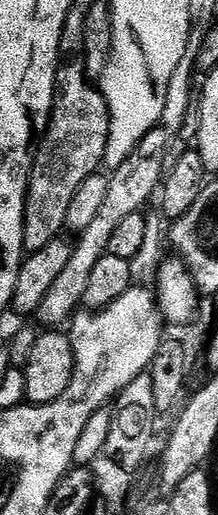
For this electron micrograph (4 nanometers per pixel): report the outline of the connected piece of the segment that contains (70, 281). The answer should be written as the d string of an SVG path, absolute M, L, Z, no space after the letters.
M168 84L166 94L166 106L162 110L160 122L153 126L150 134L138 142L134 154L122 162L111 175L108 176L108 189L106 199L104 199L100 213L94 217L94 222L86 226L86 230L79 233L75 241L70 262L66 262L66 267L62 269L62 274L58 274L58 279L54 281L54 286L50 286L46 298L42 298L42 306L38 306L35 314L37 321L44 323L43 327L48 330L56 330L61 326L67 325L72 317L76 315L78 309L84 303L86 294L87 280L90 278L91 271L94 270L98 258L102 258L108 251L108 243L118 224L130 214L141 211L143 204L148 199L157 195L162 181L166 175L166 160L164 155L168 152L168 147L172 144L172 139L184 128L184 123L188 120L188 111L194 108L193 93L184 96L184 84Z

